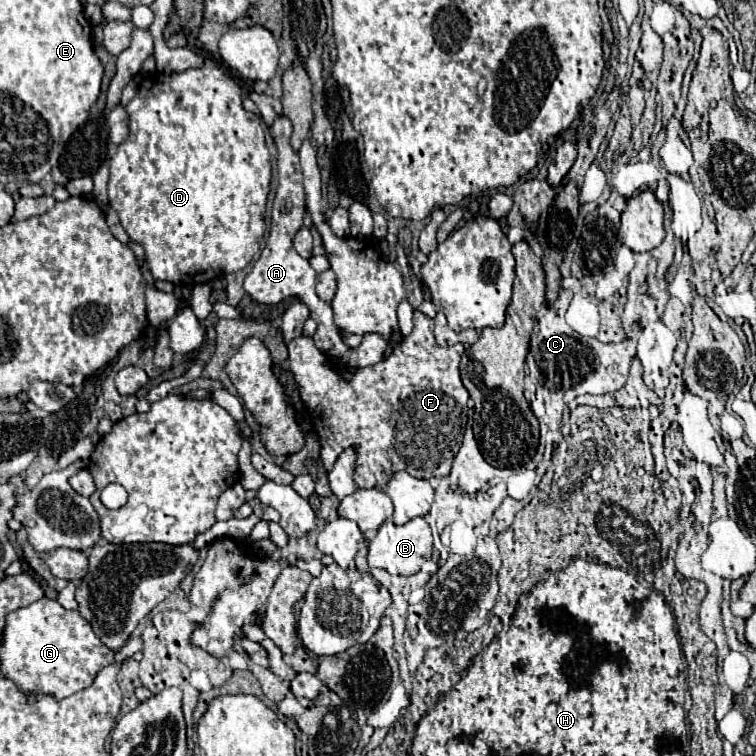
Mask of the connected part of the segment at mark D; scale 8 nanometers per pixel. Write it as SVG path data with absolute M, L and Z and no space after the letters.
M206 58L206 62L200 68L188 68L184 72L176 72L168 76L156 76L156 74L146 76L138 86L136 96L126 104L130 136L118 146L116 154L110 160L108 200L110 200L110 206L118 212L120 224L128 232L128 236L144 246L150 272L154 274L156 280L168 280L175 285L188 284L188 287L193 287L194 283L208 283L216 276L242 270L252 260L252 256L260 250L260 240L266 232L264 212L266 212L266 198L270 192L272 168L270 168L270 154L266 148L262 122L256 114L250 114L244 110L242 94L244 94L242 86L234 78L230 78L216 62Z

